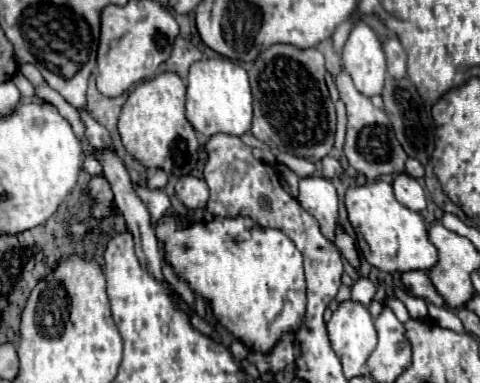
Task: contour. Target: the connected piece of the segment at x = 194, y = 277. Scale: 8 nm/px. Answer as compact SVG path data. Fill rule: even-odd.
M166 215L166 217L160 217L160 221L154 225L154 231L156 231L156 237L158 237L158 243L164 245L164 257L166 257L166 263L174 269L174 273L186 281L190 285L190 289L198 295L202 295L210 307L212 307L212 313L214 317L222 323L224 329L228 329L236 339L240 339L248 349L254 349L254 351L270 351L274 347L274 343L280 339L282 333L288 333L288 331L294 331L300 327L302 319L304 319L304 311L306 311L306 283L304 283L304 271L302 271L302 255L300 251L294 247L294 243L278 229L266 229L266 227L260 227L256 225L252 219L246 219L246 217L238 217L238 219L212 219L212 221L188 221L186 223L182 221L186 217L180 217L180 215Z

